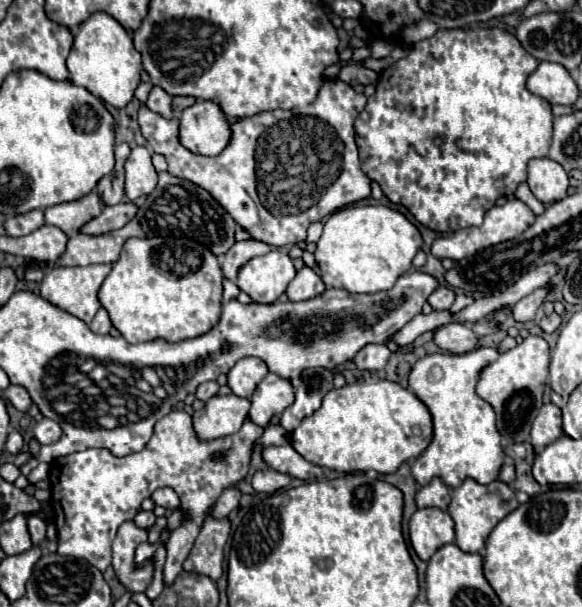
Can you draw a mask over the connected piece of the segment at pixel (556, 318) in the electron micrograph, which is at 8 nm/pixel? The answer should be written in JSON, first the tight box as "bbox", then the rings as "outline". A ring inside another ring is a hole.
{"bbox":[539,312,561,334],"outline":[[[553,312],[553,314],[549,314],[549,316],[543,316],[543,320],[541,320],[539,324],[541,324],[541,328],[543,328],[547,334],[551,334],[551,332],[555,332],[555,330],[559,328],[561,316],[559,316],[557,312]]]}

